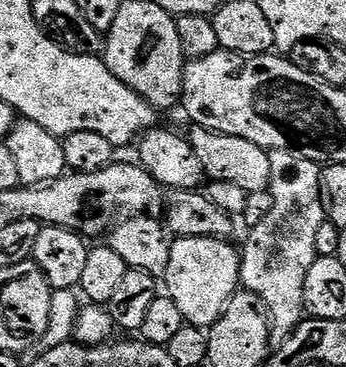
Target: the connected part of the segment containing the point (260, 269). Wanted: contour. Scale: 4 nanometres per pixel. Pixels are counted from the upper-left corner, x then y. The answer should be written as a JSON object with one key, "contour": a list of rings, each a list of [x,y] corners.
{"contour":[[[291,149],[269,152],[273,207],[250,230],[247,242],[241,245],[239,280],[242,288],[260,297],[271,318],[272,342],[282,343],[305,320],[305,275],[320,256],[319,232],[329,210],[323,195],[323,169],[313,159],[305,159]]]}

